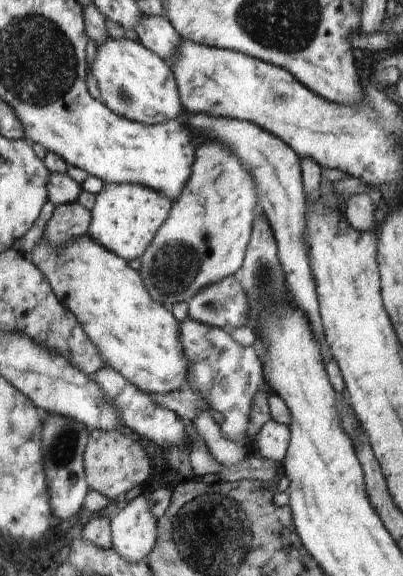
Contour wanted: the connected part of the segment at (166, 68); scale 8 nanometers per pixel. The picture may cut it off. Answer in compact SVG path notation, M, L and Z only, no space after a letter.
M107 37L98 44L89 73L95 76L102 103L120 117L155 125L179 116L183 112L175 75L167 60L142 45L125 37Z

